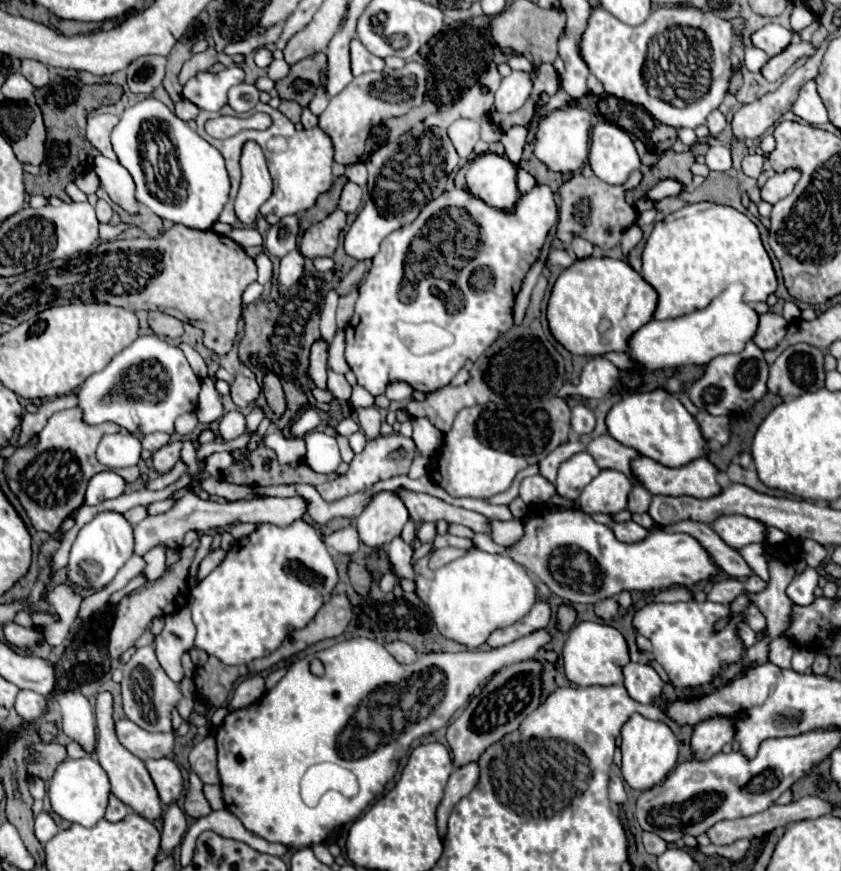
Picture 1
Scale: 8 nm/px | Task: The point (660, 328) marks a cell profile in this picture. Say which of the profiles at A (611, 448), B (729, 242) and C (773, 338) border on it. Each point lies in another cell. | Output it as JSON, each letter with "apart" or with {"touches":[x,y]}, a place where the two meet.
{"A":"apart","B":{"touches":[710,302]},"C":{"touches":[756,328]}}

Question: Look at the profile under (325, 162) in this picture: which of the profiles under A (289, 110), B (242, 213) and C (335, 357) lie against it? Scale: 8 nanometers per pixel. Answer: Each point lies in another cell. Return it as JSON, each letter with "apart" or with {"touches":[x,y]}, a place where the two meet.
{"A":{"touches":[285,115]},"B":{"touches":[265,160]},"C":"apart"}

